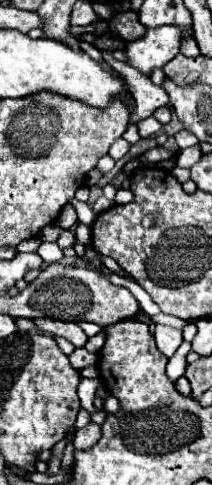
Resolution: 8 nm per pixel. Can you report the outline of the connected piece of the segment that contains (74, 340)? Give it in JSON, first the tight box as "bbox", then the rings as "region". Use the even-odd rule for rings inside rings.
{"bbox":[33,318,89,348],"region":[[[37,318],[33,322],[43,332],[67,338],[75,348],[83,348],[85,342],[87,342],[87,338],[89,338],[75,322],[59,322],[59,320],[53,320],[53,318]]]}

